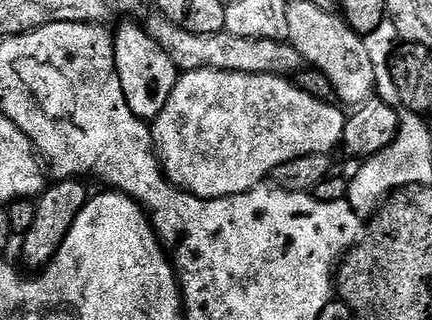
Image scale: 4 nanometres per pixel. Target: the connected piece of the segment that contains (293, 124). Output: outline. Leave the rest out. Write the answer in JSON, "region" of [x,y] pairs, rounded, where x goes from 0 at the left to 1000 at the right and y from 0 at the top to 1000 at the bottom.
{"region":[[[475,213],[472,219],[444,219],[442,225],[424,225],[414,234],[407,269],[398,281],[398,294],[389,306],[389,319],[380,331],[380,344],[370,344],[370,356],[363,369],[352,378],[352,409],[356,419],[356,484],[366,494],[366,509],[375,519],[375,541],[384,550],[384,559],[394,566],[396,575],[407,588],[421,591],[424,600],[442,600],[449,613],[461,613],[468,625],[507,625],[521,613],[544,613],[546,606],[565,606],[567,600],[579,600],[586,588],[600,584],[609,572],[606,563],[616,547],[632,541],[648,519],[657,519],[657,506],[676,506],[685,494],[694,494],[704,481],[741,481],[743,475],[764,481],[771,478],[771,463],[778,466],[792,447],[792,422],[801,403],[801,369],[803,353],[780,322],[752,325],[741,319],[731,306],[722,306],[722,294],[713,294],[704,281],[694,281],[688,259],[678,247],[664,244],[660,238],[623,238],[620,231],[556,231],[553,225],[512,225],[509,219],[491,219],[488,213]]]}

